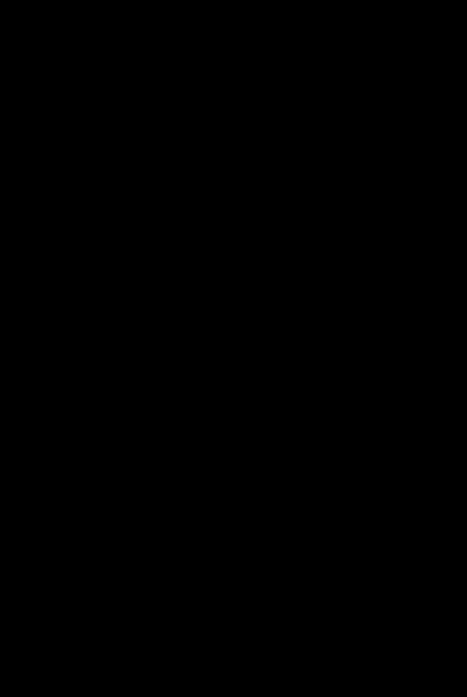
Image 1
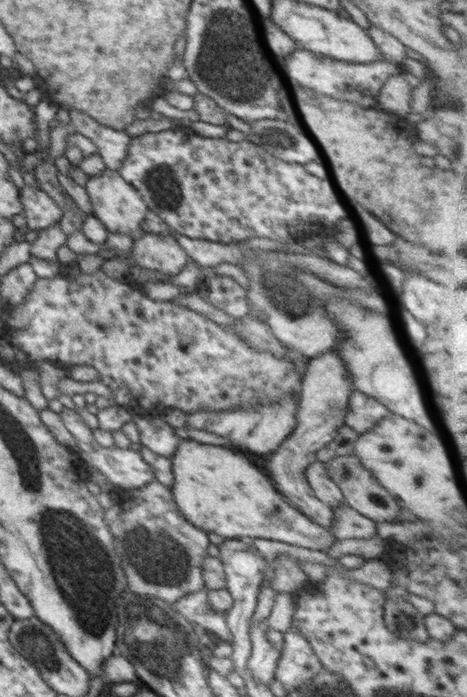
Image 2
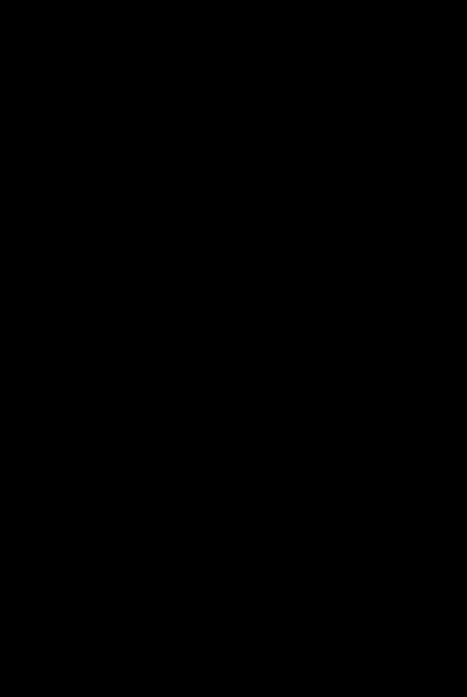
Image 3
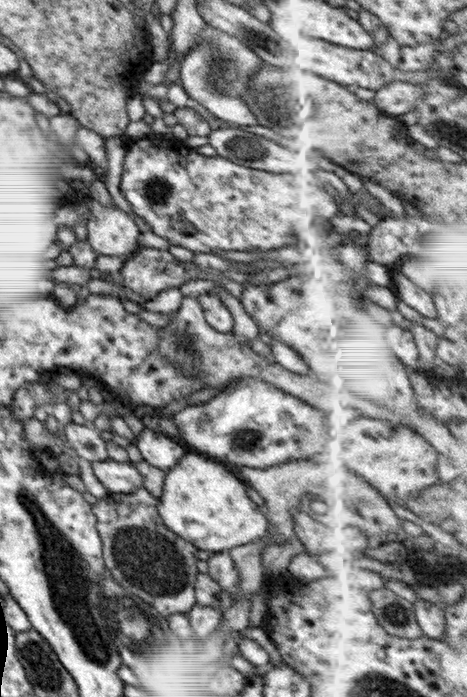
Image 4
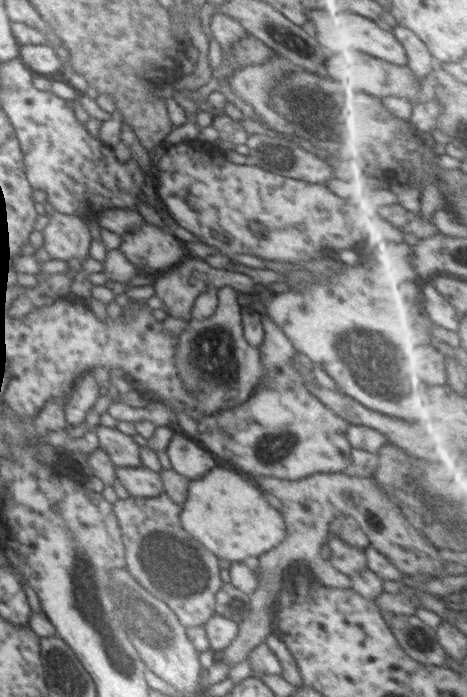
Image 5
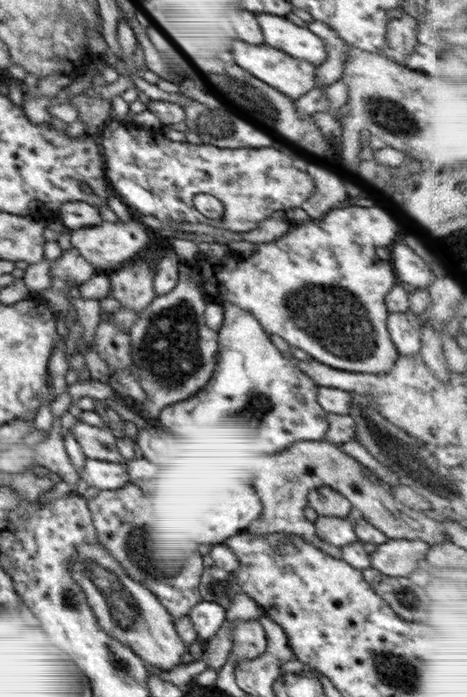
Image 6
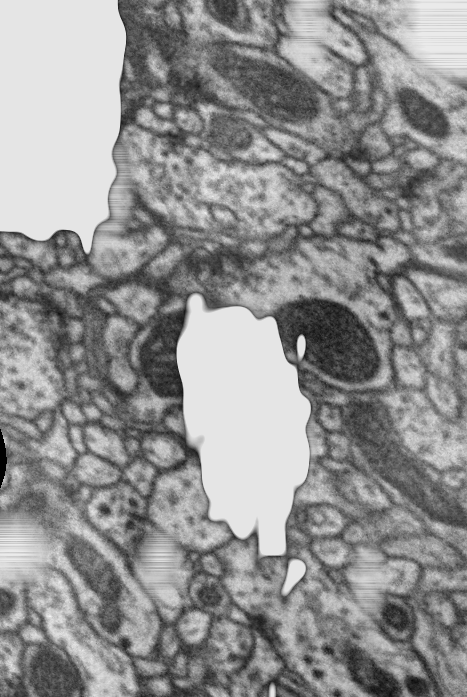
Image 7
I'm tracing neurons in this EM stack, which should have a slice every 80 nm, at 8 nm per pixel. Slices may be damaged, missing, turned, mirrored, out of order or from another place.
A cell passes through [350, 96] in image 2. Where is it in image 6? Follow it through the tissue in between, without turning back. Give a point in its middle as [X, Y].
[293, 77]

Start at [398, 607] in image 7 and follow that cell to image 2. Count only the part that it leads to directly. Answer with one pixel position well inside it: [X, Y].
[408, 623]

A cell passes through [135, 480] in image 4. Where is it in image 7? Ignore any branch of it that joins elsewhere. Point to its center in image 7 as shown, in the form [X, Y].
[89, 470]

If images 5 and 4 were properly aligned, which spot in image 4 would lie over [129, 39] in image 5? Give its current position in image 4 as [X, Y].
[85, 36]

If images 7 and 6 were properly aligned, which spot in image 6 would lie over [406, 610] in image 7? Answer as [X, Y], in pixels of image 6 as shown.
[415, 590]

